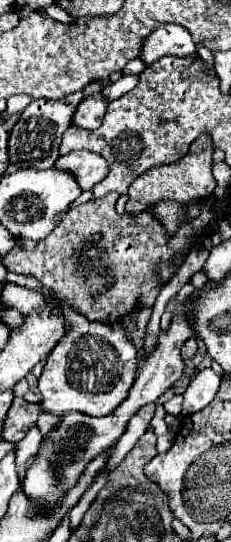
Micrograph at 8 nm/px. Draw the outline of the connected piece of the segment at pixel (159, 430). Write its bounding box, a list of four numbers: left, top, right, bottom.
[151,406,169,436]

